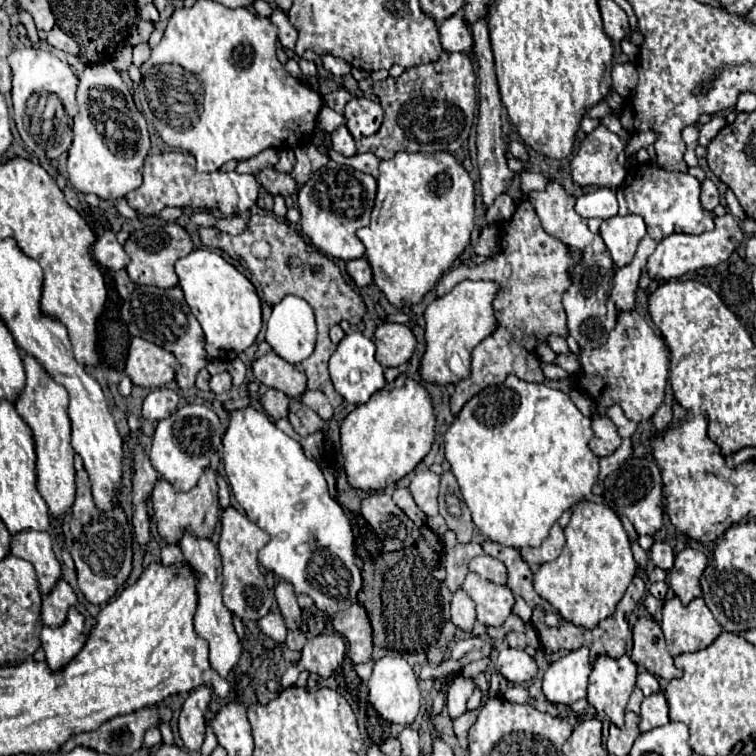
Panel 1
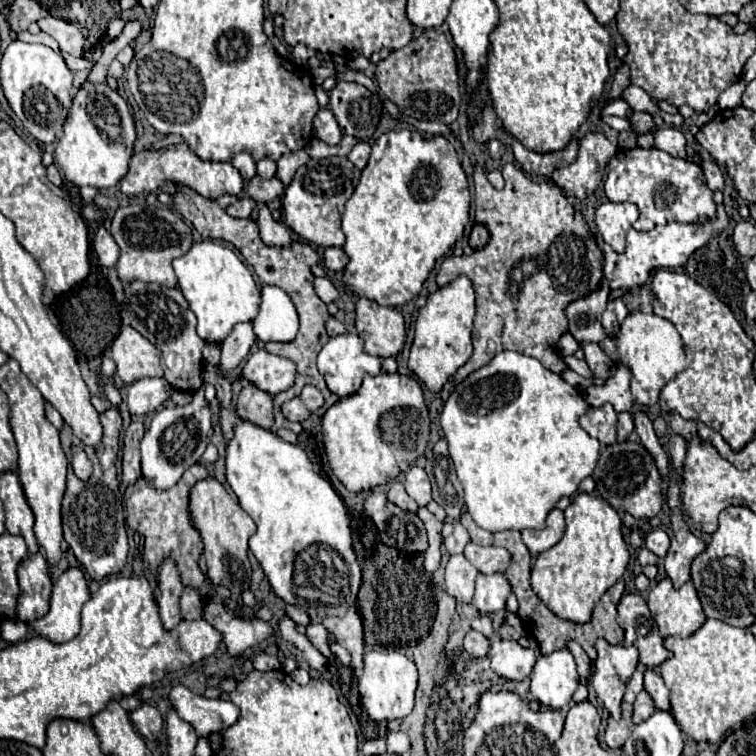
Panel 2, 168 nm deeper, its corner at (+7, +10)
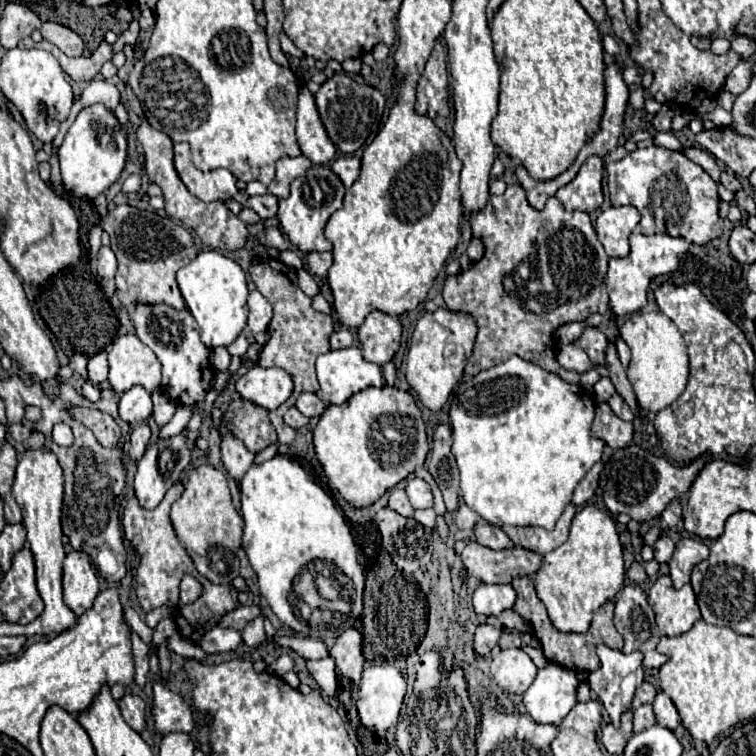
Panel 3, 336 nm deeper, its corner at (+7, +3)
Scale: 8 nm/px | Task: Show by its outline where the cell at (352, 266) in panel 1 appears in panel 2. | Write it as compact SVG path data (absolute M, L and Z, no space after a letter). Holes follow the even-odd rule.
M328 247L322 253L322 261L324 261L326 269L330 269L330 271L342 271L344 265L348 263L348 257L346 257L346 253L340 247Z

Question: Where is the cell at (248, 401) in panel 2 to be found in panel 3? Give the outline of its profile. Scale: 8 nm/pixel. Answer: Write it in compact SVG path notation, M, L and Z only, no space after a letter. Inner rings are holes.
M234 400L224 412L224 420L228 430L232 430L252 454L276 442L274 426L268 420L268 410L250 400Z

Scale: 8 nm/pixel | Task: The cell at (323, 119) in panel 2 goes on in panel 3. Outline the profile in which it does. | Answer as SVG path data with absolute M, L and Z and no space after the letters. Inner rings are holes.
M308 88L300 90L298 100L298 124L296 136L302 154L314 164L328 164L336 156L336 146L328 138L328 132L320 120L314 96Z

